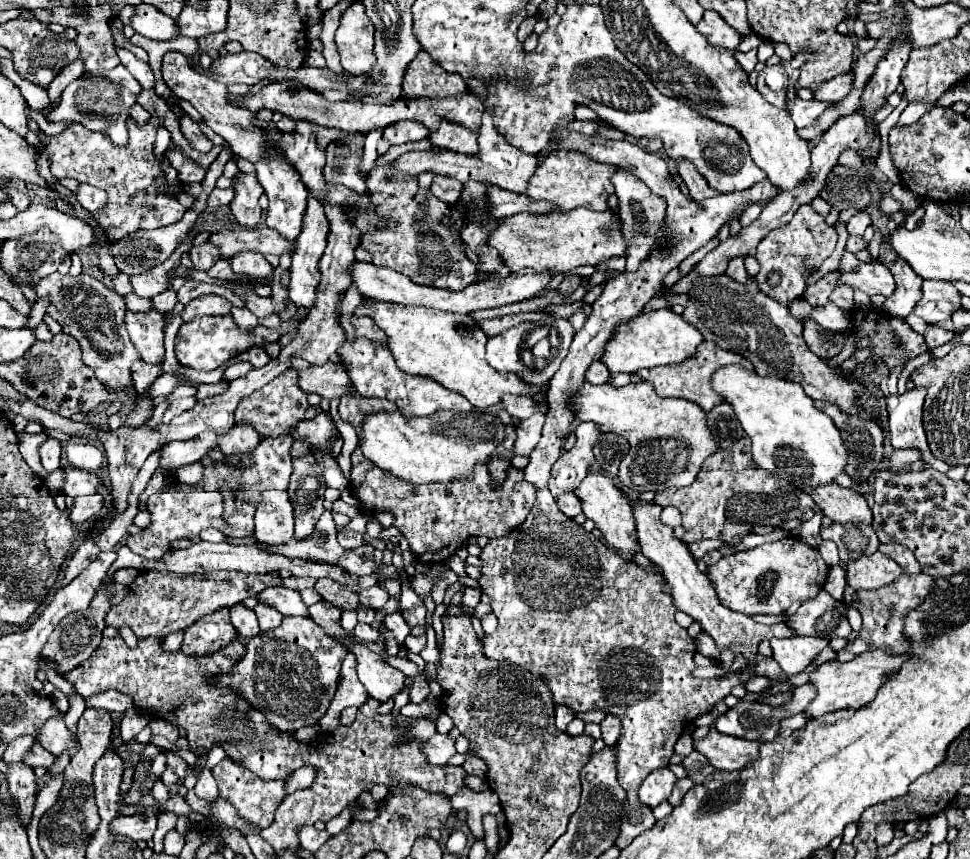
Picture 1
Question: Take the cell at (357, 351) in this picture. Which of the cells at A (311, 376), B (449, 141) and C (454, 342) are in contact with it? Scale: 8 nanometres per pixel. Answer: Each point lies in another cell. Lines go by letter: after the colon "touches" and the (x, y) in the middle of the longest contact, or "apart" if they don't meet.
A: touches (347, 373)
B: apart
C: touches (427, 377)

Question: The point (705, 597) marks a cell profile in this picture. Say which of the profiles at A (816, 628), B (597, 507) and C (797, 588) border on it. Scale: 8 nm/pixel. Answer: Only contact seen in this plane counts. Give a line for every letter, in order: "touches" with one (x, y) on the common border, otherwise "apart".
A: touches (790, 627)
B: touches (635, 526)
C: touches (729, 608)

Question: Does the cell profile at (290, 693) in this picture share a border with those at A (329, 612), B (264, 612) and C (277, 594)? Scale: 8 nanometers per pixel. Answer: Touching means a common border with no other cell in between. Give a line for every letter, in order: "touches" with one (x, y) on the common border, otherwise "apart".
A: touches (322, 628)
B: touches (273, 629)
C: touches (297, 615)

